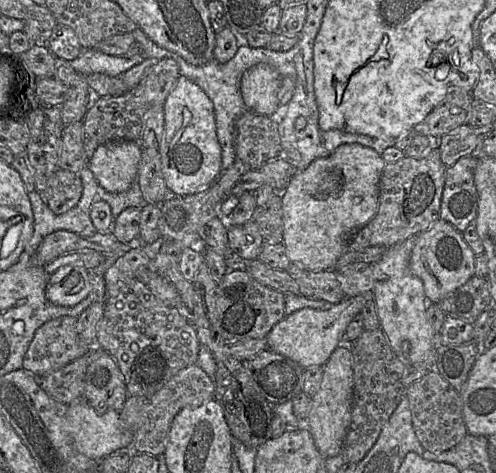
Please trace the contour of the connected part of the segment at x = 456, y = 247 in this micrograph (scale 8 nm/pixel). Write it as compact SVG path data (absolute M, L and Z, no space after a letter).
M439 218L427 230L416 235L409 265L411 272L422 280L428 300L437 304L474 276L475 257L462 233Z

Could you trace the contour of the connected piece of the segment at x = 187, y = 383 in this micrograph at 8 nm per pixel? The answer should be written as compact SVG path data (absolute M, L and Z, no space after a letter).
M193 364L175 374L164 386L151 396L128 396L120 411L120 419L132 435L132 444L127 448L130 455L162 455L174 417L187 406L200 406L214 399L215 384L198 365Z

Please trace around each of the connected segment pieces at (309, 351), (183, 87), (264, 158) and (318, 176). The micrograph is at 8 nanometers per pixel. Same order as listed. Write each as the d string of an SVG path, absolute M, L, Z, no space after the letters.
M362 294L346 297L328 310L313 308L297 310L281 319L267 334L268 349L290 358L305 369L324 366L332 352L342 343L349 322L361 312L367 299L370 298L372 294Z
M183 75L164 102L164 132L159 154L165 184L177 196L206 189L222 171L213 103L196 83Z
M245 111L236 121L236 158L241 160L248 170L258 169L270 160L277 160L282 151L279 124L272 121L271 116L258 115Z
M357 143L342 144L328 157L318 158L291 177L282 192L283 241L291 263L313 272L333 270L355 233L376 215L379 182L386 162L375 150Z

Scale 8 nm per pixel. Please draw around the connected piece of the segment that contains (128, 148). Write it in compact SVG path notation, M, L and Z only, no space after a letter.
M117 140L98 146L88 165L99 186L120 193L130 188L138 175L141 160L138 141Z

